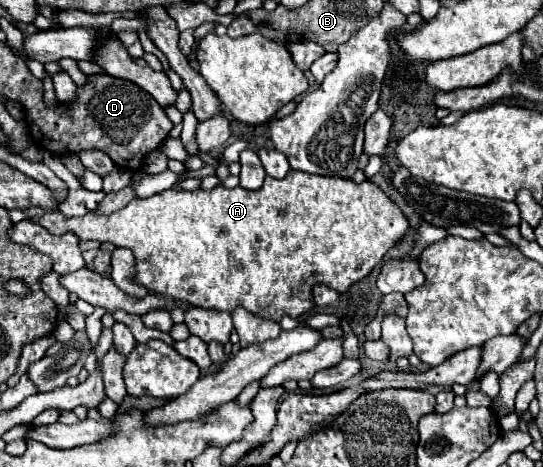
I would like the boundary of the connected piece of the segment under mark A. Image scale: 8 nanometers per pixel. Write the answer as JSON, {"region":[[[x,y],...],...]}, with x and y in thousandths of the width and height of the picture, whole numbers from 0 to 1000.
{"region":[[[534,364],[527,381],[519,385],[505,385],[497,377],[490,377],[486,394],[479,407],[449,407],[449,403],[431,403],[431,407],[420,407],[413,403],[409,394],[390,403],[390,407],[357,407],[357,411],[346,411],[346,407],[302,407],[302,411],[291,411],[276,424],[247,424],[239,428],[236,441],[228,441],[225,450],[214,450],[206,454],[203,463],[180,463],[173,454],[162,454],[158,463],[151,467],[118,467],[110,454],[96,454],[96,458],[85,458],[77,467],[63,467],[63,475],[77,480],[85,493],[92,493],[96,501],[122,501],[122,497],[133,497],[140,501],[144,510],[151,514],[177,514],[177,518],[206,518],[210,527],[221,527],[221,531],[239,531],[247,540],[247,552],[250,552],[250,604],[265,608],[276,625],[291,625],[291,630],[302,630],[302,634],[317,634],[317,638],[331,638],[331,642],[343,642],[346,651],[357,651],[357,655],[372,655],[372,660],[383,660],[383,664],[413,664],[413,668],[427,668],[435,655],[449,655],[457,668],[471,672],[471,677],[483,677],[483,681],[497,681],[497,685],[508,685],[516,690],[519,677],[538,677],[538,681],[549,681],[549,677],[560,677],[575,655],[578,655],[578,642],[575,642],[575,617],[582,608],[600,608],[608,617],[615,617],[619,625],[637,625],[652,604],[667,600],[670,591],[681,587],[681,578],[696,565],[696,557],[703,557],[703,548],[748,501],[751,493],[751,471],[748,463],[733,450],[733,441],[685,390],[670,385],[663,394],[652,394],[648,385],[637,385],[637,381],[611,381],[611,377],[575,377],[575,373],[564,373],[564,368],[545,368],[545,364]]]}

